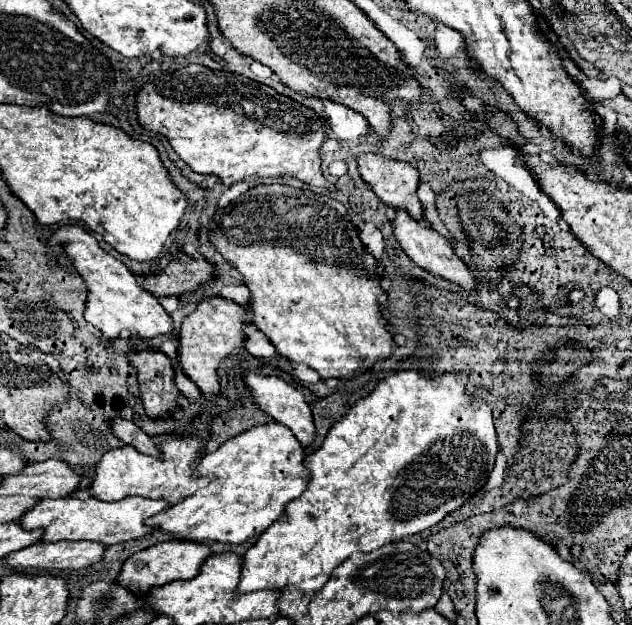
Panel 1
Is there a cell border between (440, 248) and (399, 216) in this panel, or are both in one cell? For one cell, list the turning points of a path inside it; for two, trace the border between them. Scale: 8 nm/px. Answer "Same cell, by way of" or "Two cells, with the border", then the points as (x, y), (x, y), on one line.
Same cell, by way of (418, 230)

